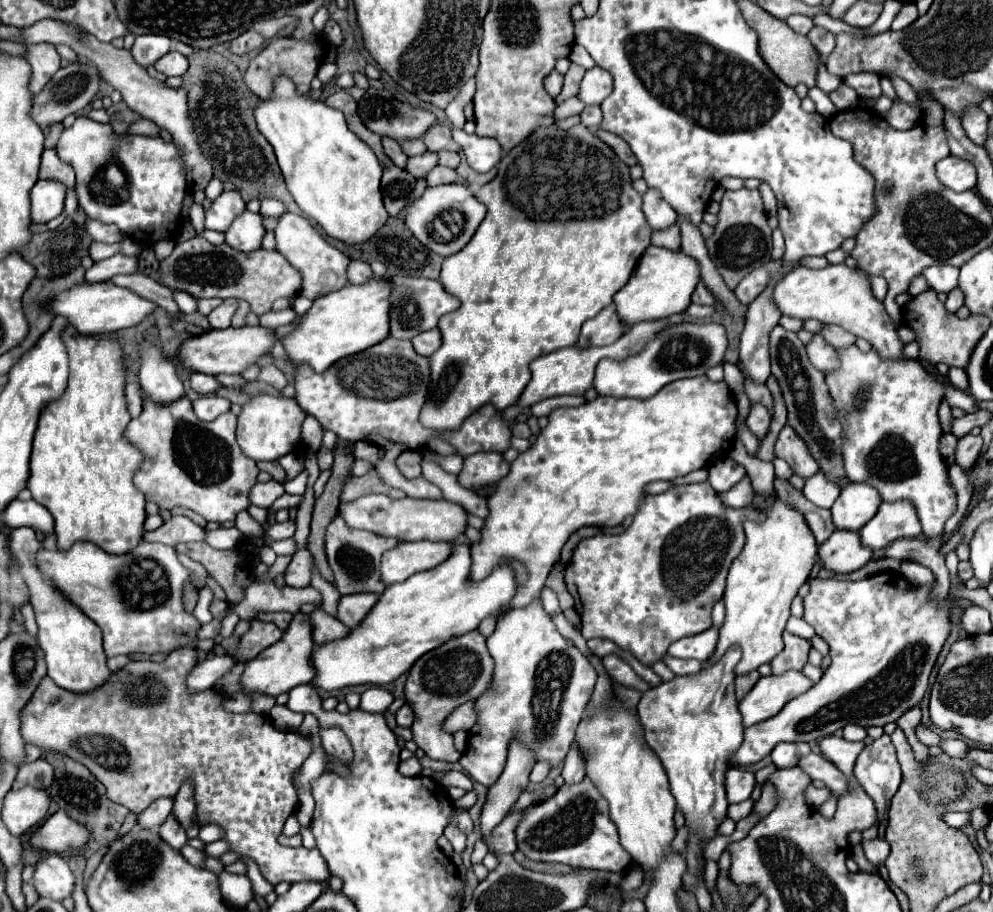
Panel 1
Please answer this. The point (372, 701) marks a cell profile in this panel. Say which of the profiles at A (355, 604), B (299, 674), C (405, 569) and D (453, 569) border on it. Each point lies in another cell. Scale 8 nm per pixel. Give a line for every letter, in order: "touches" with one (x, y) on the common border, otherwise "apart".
A: apart
B: apart
C: apart
D: touches (379, 686)

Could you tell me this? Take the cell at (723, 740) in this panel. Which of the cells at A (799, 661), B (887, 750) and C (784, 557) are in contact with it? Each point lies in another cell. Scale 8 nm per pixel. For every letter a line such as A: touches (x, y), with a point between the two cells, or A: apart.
A: apart
B: apart
C: touches (724, 654)

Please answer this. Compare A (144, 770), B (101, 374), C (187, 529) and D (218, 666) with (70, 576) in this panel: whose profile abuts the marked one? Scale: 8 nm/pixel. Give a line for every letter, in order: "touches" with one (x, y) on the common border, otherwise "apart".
A: touches (180, 647)
B: touches (100, 547)
C: touches (159, 542)
D: apart

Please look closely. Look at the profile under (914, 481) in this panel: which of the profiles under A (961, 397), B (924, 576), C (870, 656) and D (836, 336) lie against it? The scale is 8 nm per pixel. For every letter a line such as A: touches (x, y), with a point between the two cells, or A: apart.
A: touches (943, 390)
B: touches (923, 565)
C: touches (933, 592)
D: touches (846, 347)

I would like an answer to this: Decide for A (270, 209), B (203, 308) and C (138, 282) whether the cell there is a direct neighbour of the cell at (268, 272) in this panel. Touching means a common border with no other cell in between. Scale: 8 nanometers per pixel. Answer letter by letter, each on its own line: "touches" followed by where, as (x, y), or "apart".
A: apart
B: touches (210, 297)
C: touches (167, 286)

